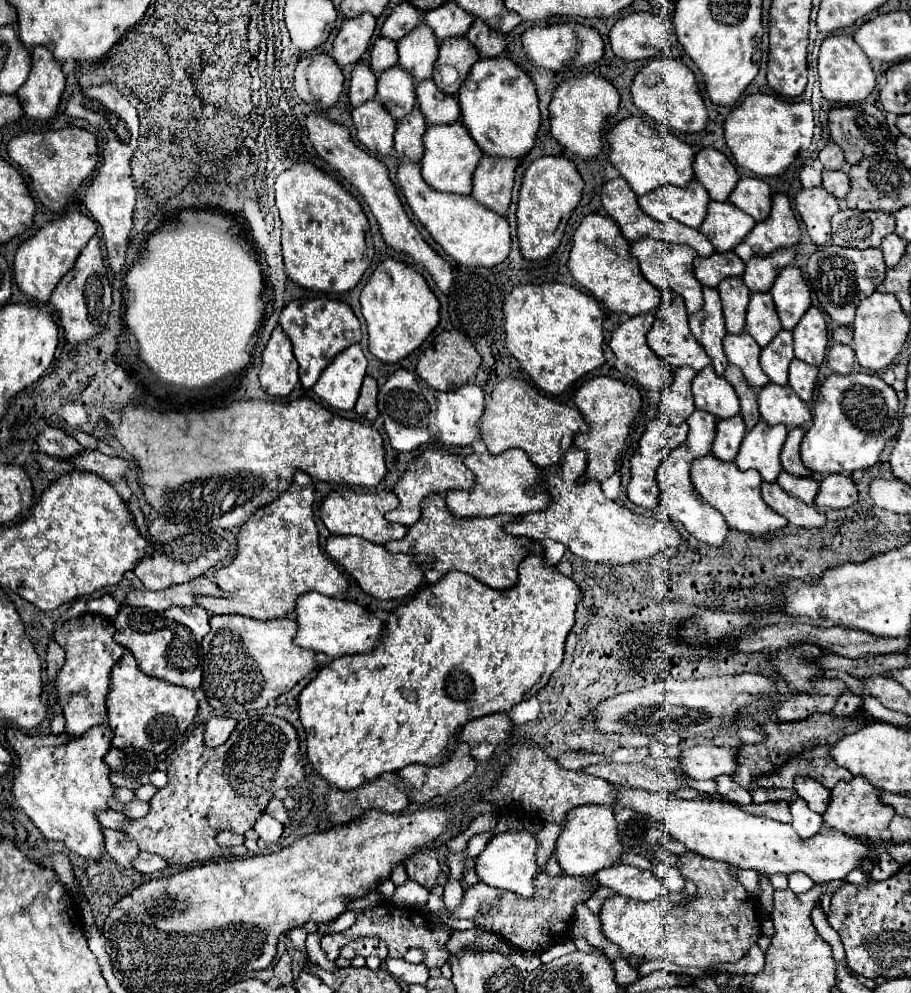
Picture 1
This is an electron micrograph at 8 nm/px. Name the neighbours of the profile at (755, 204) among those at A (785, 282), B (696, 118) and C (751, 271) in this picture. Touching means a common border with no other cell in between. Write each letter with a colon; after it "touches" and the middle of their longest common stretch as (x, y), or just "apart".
A: apart
B: apart
C: apart

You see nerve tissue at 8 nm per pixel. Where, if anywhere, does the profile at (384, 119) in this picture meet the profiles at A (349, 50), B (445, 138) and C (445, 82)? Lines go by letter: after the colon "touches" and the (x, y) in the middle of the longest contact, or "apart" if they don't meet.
A: apart
B: apart
C: apart

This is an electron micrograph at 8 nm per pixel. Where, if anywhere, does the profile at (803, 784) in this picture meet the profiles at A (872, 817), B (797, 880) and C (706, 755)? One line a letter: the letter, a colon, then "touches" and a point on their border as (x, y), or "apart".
A: touches (828, 803)
B: apart
C: apart

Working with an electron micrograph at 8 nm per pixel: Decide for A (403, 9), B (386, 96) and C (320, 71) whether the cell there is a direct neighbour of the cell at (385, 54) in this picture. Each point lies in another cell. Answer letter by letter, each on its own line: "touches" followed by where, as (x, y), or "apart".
A: touches (389, 38)
B: touches (388, 68)
C: apart

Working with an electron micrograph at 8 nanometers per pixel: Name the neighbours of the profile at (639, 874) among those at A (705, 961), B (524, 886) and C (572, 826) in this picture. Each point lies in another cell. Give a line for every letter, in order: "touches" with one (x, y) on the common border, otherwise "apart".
A: touches (639, 900)
B: apart
C: touches (604, 867)

